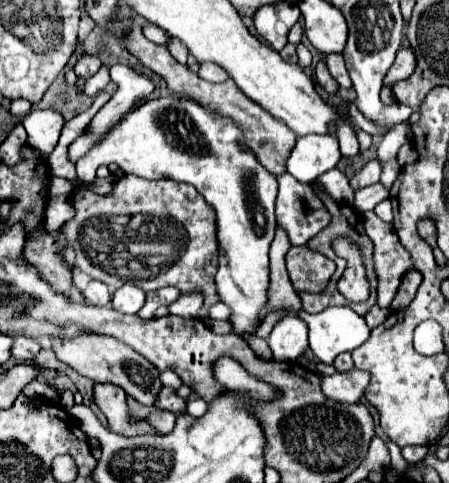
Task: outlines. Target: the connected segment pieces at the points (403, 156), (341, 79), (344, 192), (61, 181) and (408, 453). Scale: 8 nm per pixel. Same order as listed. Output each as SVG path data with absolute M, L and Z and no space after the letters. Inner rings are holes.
M406 142L406 144L400 148L400 152L398 152L398 162L400 162L400 166L406 166L408 162L414 162L414 160L416 160L416 152L412 150L412 144Z
M328 54L326 56L326 62L328 62L328 70L330 74L336 78L336 82L344 88L352 88L352 80L348 76L348 70L344 66L344 58L342 54Z
M338 168L328 170L328 172L322 176L320 184L322 184L322 188L326 188L328 194L332 194L332 198L338 198L338 202L352 204L352 194L354 194L354 190L350 188L348 178L346 178Z
M52 178L52 182L50 182L50 196L62 194L62 192L70 194L72 190L74 190L74 188L72 188L72 184L70 184L66 178Z
M406 446L402 448L402 454L409 464L422 460L428 453L426 446Z

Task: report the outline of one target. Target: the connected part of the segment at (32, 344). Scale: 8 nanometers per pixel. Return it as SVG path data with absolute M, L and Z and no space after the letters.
M18 336L14 340L14 346L12 346L12 356L16 356L18 360L34 360L40 352L40 344L34 340L34 338L28 338L28 336Z

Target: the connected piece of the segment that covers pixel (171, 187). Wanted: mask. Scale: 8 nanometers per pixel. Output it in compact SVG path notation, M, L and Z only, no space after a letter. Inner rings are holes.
M122 176L108 196L98 196L90 192L86 186L78 186L74 190L74 206L76 216L72 222L62 226L66 234L66 242L76 242L76 264L86 272L90 278L104 282L110 290L120 288L126 282L140 284L146 292L158 290L162 286L176 286L182 294L188 292L202 292L204 304L200 308L200 320L210 320L208 310L212 304L220 302L214 276L218 270L218 240L216 240L216 212L204 200L204 196L188 184L180 184L174 180L144 180L140 176ZM150 234L162 234L164 240L156 242L150 240ZM148 240L148 254L132 256L128 244L132 242L146 242Z

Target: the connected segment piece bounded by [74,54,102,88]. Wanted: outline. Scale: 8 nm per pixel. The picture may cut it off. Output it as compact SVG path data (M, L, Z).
M90 54L82 56L82 58L78 60L76 68L74 68L74 72L80 76L78 88L82 88L82 86L86 84L86 78L94 76L94 74L98 72L98 68L100 68L100 66L102 66L102 62L100 62L100 58L98 58L98 56L90 56Z

